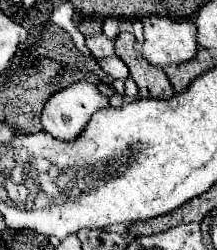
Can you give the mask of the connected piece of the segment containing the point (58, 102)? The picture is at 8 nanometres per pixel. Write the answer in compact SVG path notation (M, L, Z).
M77 81L47 99L41 113L41 123L53 137L69 141L85 129L97 109L107 105L109 97L105 97L93 83Z

